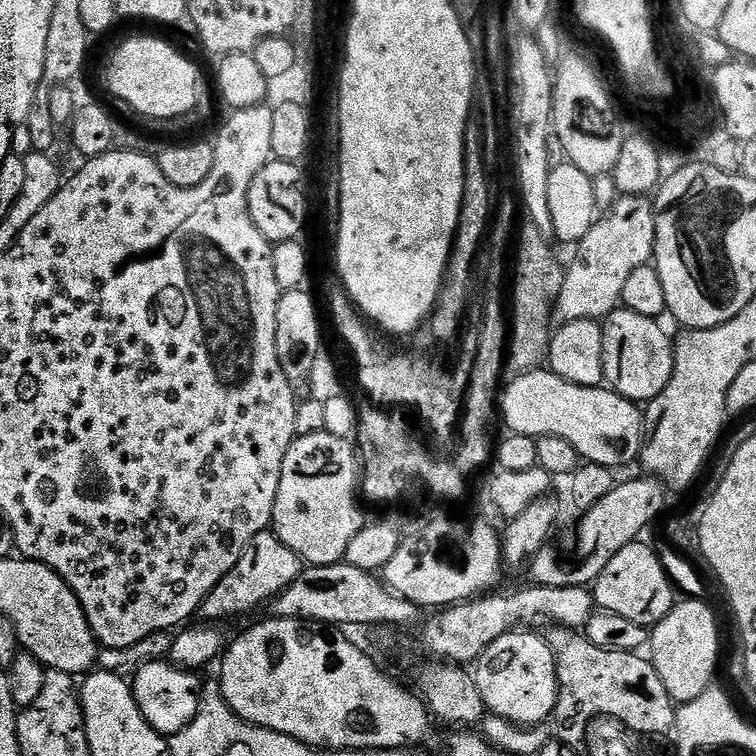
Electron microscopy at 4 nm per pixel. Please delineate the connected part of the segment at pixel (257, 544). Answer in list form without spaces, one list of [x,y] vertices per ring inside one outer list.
[[[259,532],[254,534],[254,538],[244,548],[242,558],[234,562],[234,570],[210,590],[210,594],[205,598],[200,606],[199,615],[208,622],[224,622],[220,620],[232,620],[235,616],[244,616],[247,612],[252,612],[255,608],[267,605],[276,599],[290,582],[294,582],[300,577],[306,565],[286,542],[282,542],[275,532]]]

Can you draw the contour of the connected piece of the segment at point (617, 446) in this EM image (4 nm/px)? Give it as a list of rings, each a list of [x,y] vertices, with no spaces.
[[[551,370],[522,372],[513,380],[516,381],[508,389],[505,387],[502,392],[502,416],[504,412],[504,420],[508,423],[507,431],[537,438],[566,438],[566,442],[570,442],[570,446],[574,446],[574,450],[578,450],[580,457],[587,463],[613,470],[620,470],[623,464],[628,464],[631,460],[633,463],[639,457],[640,445],[644,443],[644,412],[637,401],[627,400],[607,386],[578,386],[574,382],[562,379]]]

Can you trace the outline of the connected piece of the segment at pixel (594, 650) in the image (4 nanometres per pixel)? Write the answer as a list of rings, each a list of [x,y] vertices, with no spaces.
[[[549,627],[546,639],[556,655],[558,698],[554,713],[554,736],[577,750],[585,747],[590,722],[597,718],[621,720],[641,737],[668,736],[676,731],[677,705],[673,704],[651,659],[634,652],[611,652],[594,646],[575,628]]]

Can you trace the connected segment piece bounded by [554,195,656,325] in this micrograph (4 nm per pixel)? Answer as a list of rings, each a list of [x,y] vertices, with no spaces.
[[[621,195],[593,224],[578,245],[580,260],[567,265],[562,282],[562,294],[554,309],[557,325],[579,320],[603,321],[615,312],[626,278],[653,259],[656,250],[656,206],[647,195]]]

